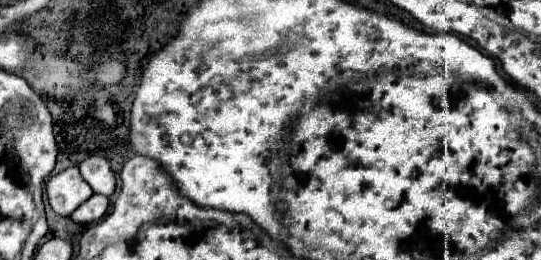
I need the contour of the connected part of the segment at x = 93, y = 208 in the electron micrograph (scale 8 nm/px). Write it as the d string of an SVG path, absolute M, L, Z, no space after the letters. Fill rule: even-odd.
M91 195L91 199L87 199L83 205L79 205L71 213L71 219L75 223L81 223L81 225L95 223L105 215L107 207L109 207L109 199L105 195Z

